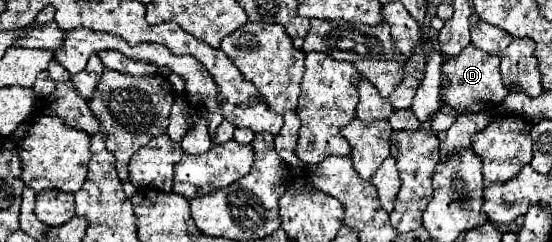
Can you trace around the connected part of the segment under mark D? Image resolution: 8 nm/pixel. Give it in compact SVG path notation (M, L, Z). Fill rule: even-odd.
M473 45L463 49L461 55L455 55L441 65L441 83L447 83L447 87L441 87L441 93L439 93L441 101L459 113L493 111L509 93L507 87L503 87L501 83L499 57L479 51Z

